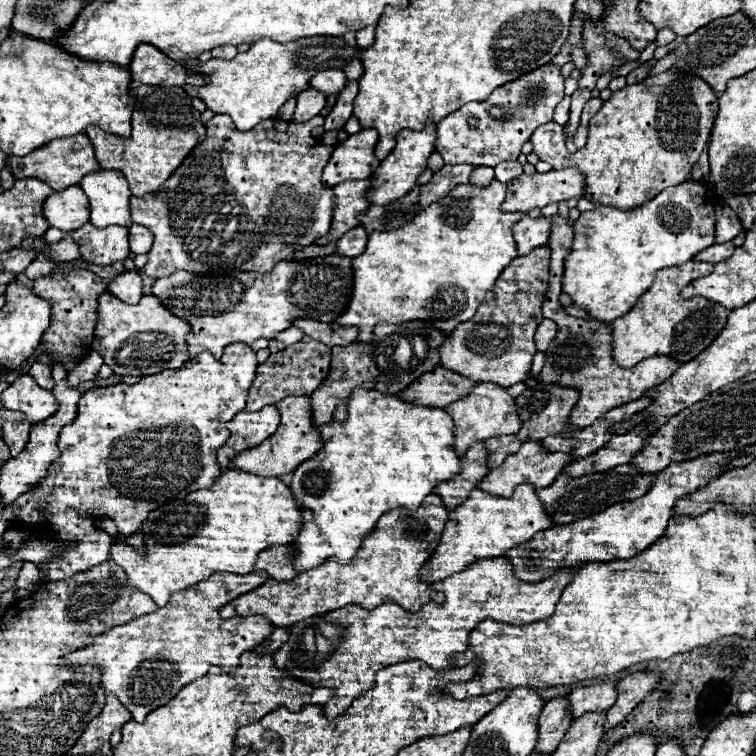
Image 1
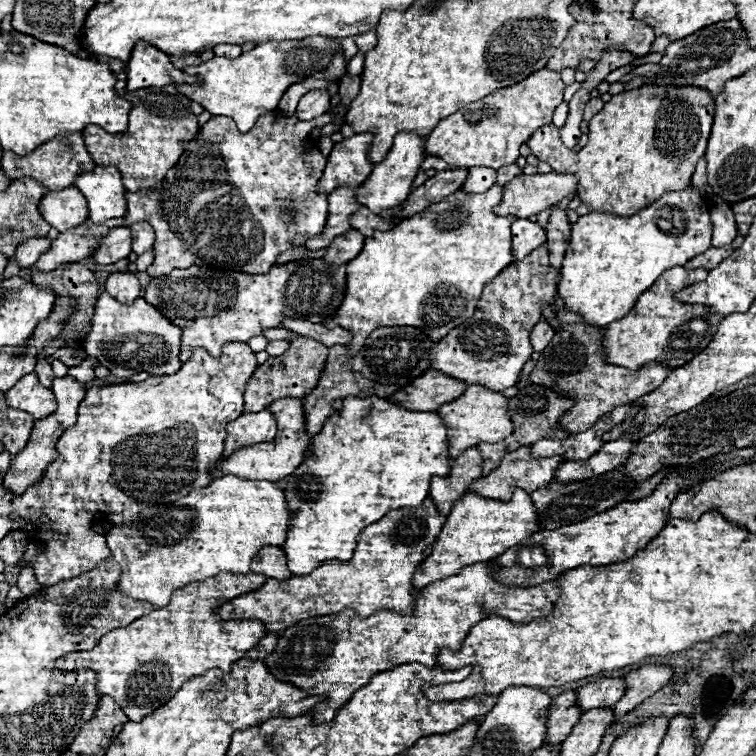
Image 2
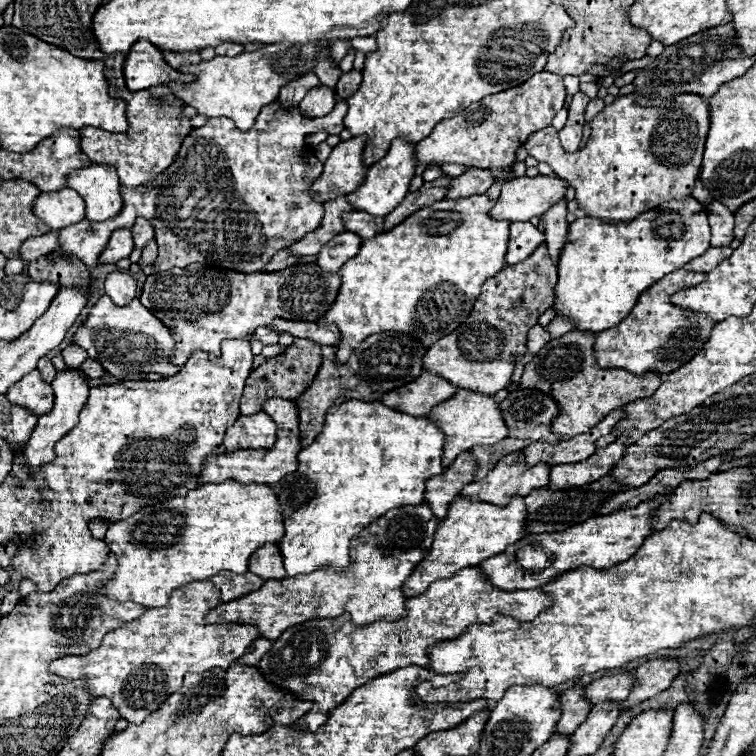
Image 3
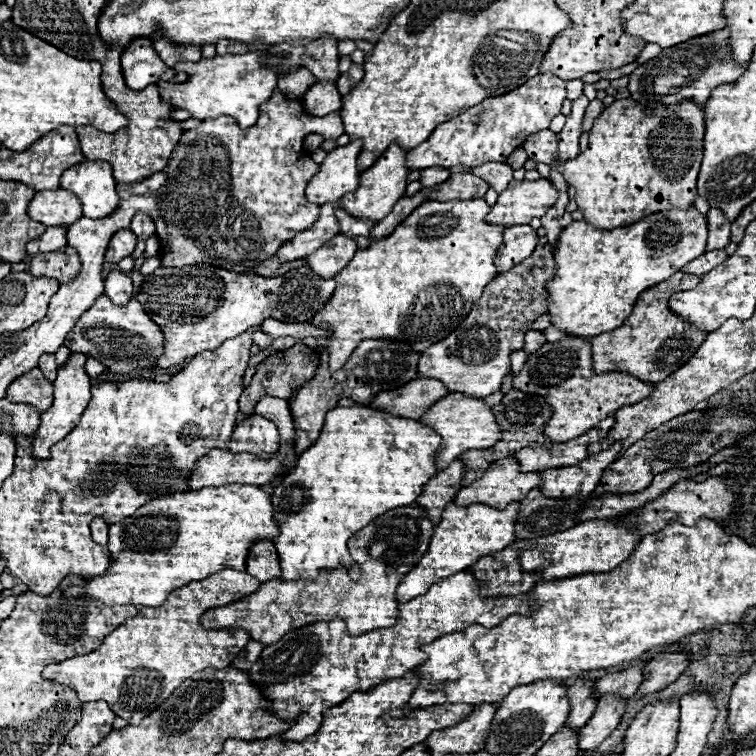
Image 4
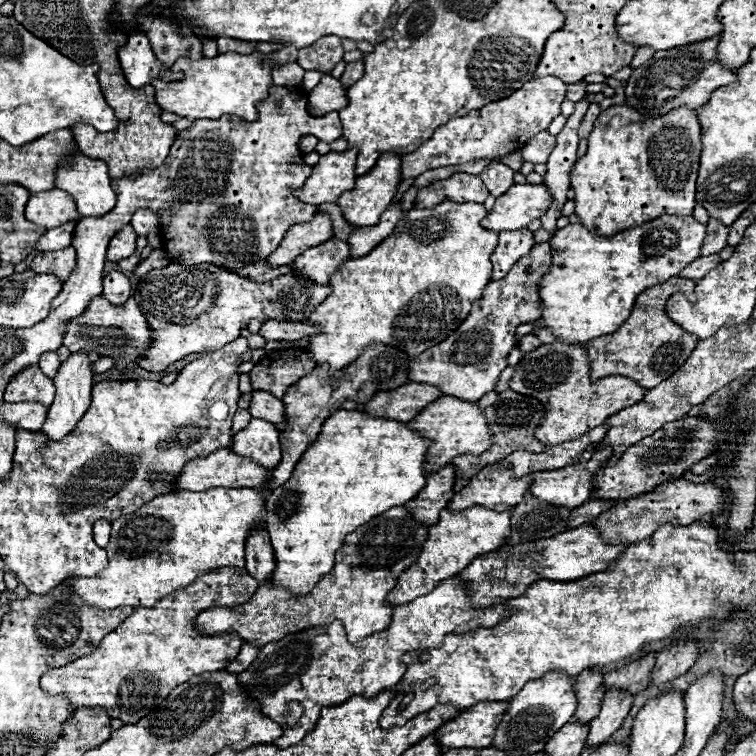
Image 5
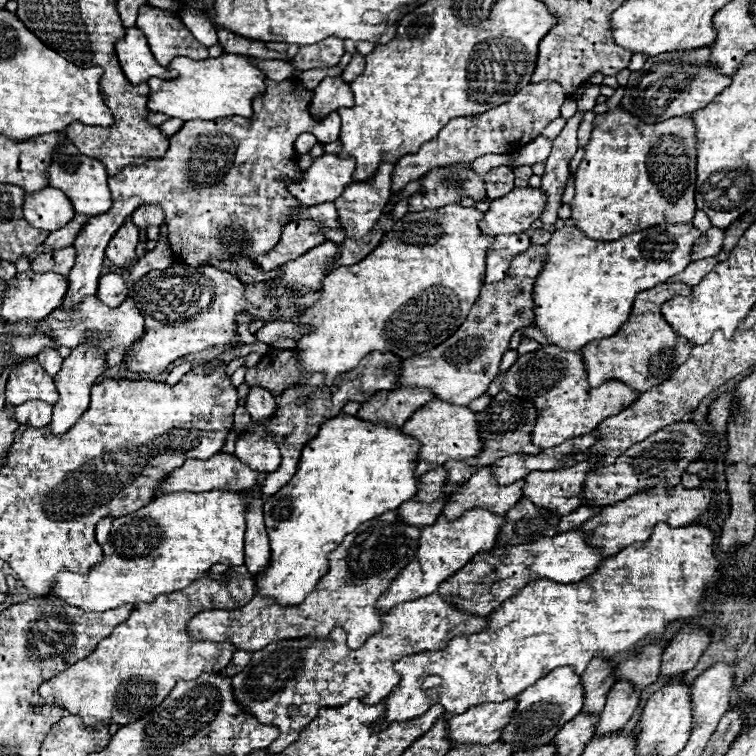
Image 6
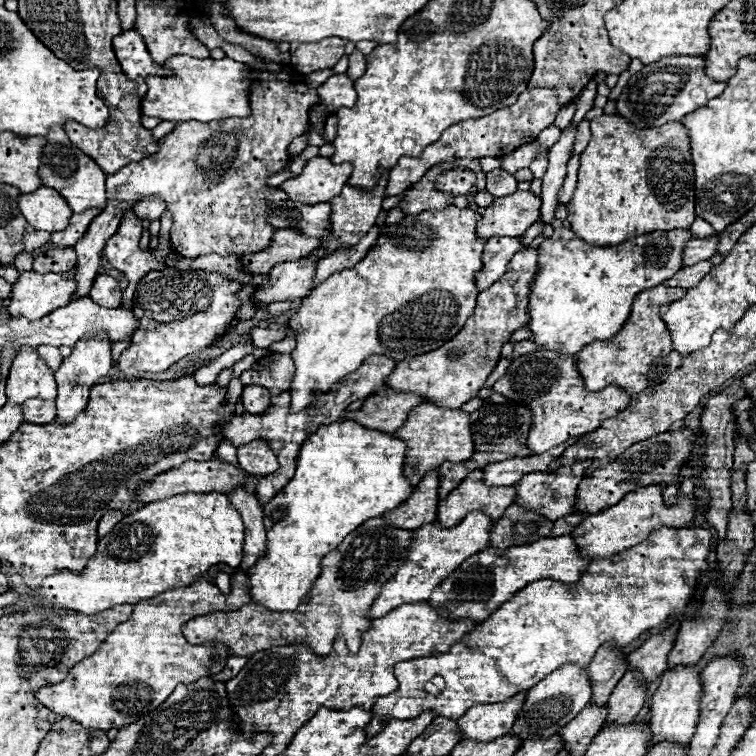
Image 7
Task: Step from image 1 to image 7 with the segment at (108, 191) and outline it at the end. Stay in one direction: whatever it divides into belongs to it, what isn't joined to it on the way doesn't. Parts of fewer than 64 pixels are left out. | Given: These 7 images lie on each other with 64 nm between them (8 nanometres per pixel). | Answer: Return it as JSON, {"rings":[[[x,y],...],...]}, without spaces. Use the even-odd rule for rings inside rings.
{"rings":[[[50,126],[46,134],[46,146],[42,152],[42,164],[38,176],[42,180],[42,186],[54,188],[60,196],[64,196],[74,214],[106,206],[106,188],[104,188],[106,174],[90,156],[86,156],[68,140],[68,134],[64,132],[62,126]]]}

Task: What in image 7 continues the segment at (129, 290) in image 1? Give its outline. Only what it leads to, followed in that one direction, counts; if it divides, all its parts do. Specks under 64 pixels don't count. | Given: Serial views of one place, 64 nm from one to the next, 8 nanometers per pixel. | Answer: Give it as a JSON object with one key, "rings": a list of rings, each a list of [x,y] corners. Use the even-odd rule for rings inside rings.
{"rings":[[[98,274],[94,278],[94,286],[90,288],[88,294],[96,304],[106,306],[106,308],[118,308],[120,306],[120,298],[122,298],[122,290],[118,286],[118,282],[112,276],[104,276]]]}

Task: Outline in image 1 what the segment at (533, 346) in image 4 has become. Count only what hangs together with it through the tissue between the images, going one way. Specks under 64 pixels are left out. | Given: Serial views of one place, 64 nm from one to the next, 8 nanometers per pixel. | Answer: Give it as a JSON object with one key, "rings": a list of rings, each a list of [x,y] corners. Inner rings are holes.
{"rings":[[[542,320],[542,322],[538,324],[538,330],[536,330],[536,334],[534,334],[534,342],[536,342],[538,352],[544,352],[544,350],[550,346],[550,342],[552,342],[554,336],[556,336],[556,330],[558,330],[558,326],[556,326],[556,322],[552,322],[552,320]]]}

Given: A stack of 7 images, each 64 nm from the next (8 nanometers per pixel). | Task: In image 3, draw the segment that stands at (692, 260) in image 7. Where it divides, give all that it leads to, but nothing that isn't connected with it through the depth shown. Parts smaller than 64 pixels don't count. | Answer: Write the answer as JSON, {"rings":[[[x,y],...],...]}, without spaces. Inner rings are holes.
{"rings":[[[712,202],[712,204],[708,206],[708,220],[710,220],[710,230],[712,230],[710,246],[712,246],[712,248],[728,246],[728,244],[734,240],[734,234],[732,234],[734,214],[730,214],[724,204]]]}

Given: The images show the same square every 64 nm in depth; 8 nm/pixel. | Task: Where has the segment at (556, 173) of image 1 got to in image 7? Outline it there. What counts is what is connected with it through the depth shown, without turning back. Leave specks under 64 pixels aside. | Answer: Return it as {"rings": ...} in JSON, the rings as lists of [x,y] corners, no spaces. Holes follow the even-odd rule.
{"rings":[[[518,190],[516,194],[496,198],[478,220],[476,234],[480,238],[510,236],[520,238],[540,216],[540,198],[532,192]]]}

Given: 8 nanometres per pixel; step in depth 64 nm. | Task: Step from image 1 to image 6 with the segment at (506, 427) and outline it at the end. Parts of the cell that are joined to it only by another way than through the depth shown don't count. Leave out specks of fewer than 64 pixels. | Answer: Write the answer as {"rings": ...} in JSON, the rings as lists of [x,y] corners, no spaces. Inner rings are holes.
{"rings":[[[432,400],[418,408],[410,420],[400,428],[402,434],[408,434],[420,442],[420,452],[416,456],[416,476],[442,466],[448,460],[466,460],[470,456],[476,456],[482,448],[474,412],[468,406],[452,406],[442,400]]]}

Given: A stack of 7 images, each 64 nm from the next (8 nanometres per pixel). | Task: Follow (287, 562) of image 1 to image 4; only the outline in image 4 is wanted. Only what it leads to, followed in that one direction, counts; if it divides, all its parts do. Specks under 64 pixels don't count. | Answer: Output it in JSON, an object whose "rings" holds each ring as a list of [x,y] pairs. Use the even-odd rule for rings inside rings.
{"rings":[[[258,540],[250,546],[248,558],[246,558],[246,572],[256,576],[260,582],[280,576],[278,554],[270,540]]]}

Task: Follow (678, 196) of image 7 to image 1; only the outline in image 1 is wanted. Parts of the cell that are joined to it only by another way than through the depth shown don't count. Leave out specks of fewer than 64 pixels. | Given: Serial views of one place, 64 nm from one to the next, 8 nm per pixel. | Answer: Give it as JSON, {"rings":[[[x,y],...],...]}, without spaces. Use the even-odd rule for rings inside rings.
{"rings":[[[666,70],[658,76],[646,78],[640,84],[632,84],[632,86],[626,86],[626,88],[614,92],[604,102],[600,112],[596,116],[592,116],[592,120],[588,124],[588,142],[584,148],[570,154],[564,144],[562,126],[558,126],[556,122],[550,122],[550,124],[544,124],[542,128],[534,130],[534,134],[532,134],[534,150],[532,152],[540,160],[552,164],[554,170],[578,166],[584,174],[584,184],[586,184],[586,190],[582,196],[588,198],[590,202],[594,202],[598,206],[634,210],[640,204],[658,196],[658,192],[678,186],[688,180],[692,166],[700,158],[700,154],[710,138],[710,130],[712,130],[716,112],[718,112],[718,98],[714,96],[714,90],[708,88],[706,82],[694,80],[694,76],[682,76],[682,72],[676,72],[676,70]]]}

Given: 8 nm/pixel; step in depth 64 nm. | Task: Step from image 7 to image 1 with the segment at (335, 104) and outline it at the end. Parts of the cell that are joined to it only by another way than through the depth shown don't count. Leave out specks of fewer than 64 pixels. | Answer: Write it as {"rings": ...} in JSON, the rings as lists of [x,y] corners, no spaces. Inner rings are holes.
{"rings":[[[304,90],[298,94],[298,104],[294,112],[294,122],[306,122],[318,116],[326,106],[326,94],[314,92],[314,90]]]}

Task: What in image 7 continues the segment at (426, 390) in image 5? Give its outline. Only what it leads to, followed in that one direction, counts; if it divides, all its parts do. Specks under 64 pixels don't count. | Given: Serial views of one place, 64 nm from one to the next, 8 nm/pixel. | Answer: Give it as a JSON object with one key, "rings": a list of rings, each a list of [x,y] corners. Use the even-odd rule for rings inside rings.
{"rings":[[[388,392],[388,394],[372,394],[366,398],[364,406],[356,412],[346,412],[346,420],[354,420],[368,430],[380,430],[386,434],[394,434],[406,420],[408,412],[422,404],[424,400],[416,394]]]}

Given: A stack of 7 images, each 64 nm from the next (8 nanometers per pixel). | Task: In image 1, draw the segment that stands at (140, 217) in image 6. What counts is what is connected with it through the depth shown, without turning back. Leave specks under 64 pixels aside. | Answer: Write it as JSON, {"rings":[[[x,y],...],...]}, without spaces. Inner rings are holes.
{"rings":[[[140,224],[130,226],[130,250],[134,254],[150,252],[152,240],[154,240],[154,234],[146,226],[140,226]]]}

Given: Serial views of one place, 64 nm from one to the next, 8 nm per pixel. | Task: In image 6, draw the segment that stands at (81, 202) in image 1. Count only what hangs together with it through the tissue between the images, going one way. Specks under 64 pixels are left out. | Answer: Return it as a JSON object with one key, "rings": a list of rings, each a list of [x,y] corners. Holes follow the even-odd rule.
{"rings":[[[50,186],[42,192],[26,194],[22,210],[30,226],[46,232],[60,230],[74,218],[74,208],[70,208],[70,200],[66,200],[62,192],[54,192],[54,188]]]}

